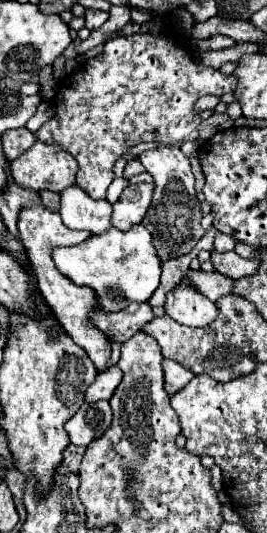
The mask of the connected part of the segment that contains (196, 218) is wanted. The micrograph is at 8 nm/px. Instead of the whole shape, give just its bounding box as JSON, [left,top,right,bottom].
[139,146,205,262]

